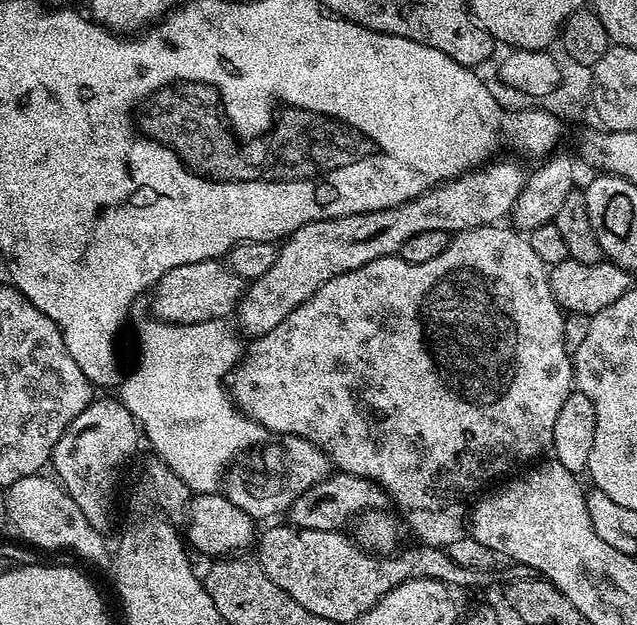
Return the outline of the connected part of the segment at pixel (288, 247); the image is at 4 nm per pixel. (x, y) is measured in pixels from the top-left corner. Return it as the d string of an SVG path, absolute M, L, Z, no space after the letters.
M496 160L438 184L436 188L394 208L316 220L299 226L299 230L286 236L278 247L271 270L248 285L241 303L237 305L236 327L249 338L275 330L275 326L279 326L279 322L283 322L295 306L307 302L307 298L311 298L323 282L331 282L331 278L339 278L339 274L359 270L359 266L367 266L367 262L375 262L375 258L398 255L403 242L407 242L407 238L415 238L415 234L424 234L427 230L456 234L504 221L501 219L512 213L515 198L519 198L523 190L527 172L513 160Z

